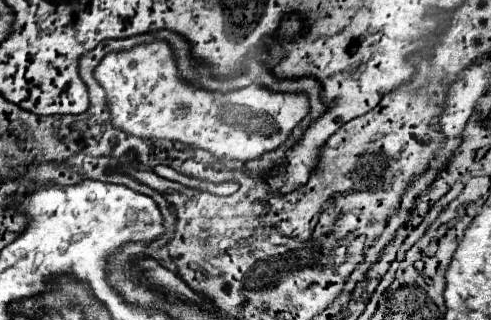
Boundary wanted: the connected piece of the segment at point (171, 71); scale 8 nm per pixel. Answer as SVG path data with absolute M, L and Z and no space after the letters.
M164 41L110 53L96 67L94 75L106 91L114 127L142 139L176 139L206 149L216 157L258 159L284 143L308 113L304 93L272 93L258 85L226 95L194 89L178 77L174 53Z

